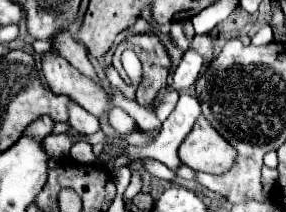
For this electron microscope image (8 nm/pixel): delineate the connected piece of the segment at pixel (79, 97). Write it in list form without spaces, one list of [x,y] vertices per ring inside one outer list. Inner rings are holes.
[[[53,45],[47,53],[41,55],[41,61],[43,75],[55,95],[67,95],[97,119],[107,115],[111,109],[111,97],[105,93],[105,89],[79,73],[63,55],[59,55]]]

